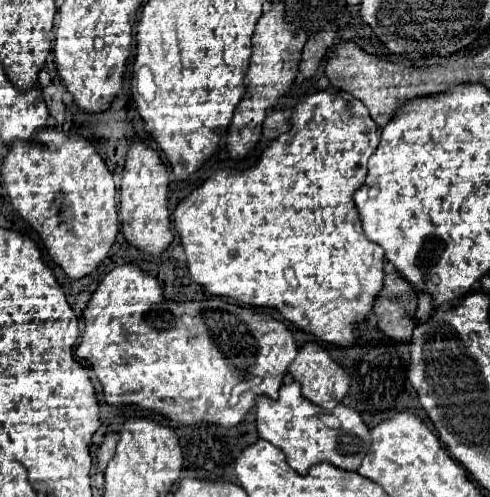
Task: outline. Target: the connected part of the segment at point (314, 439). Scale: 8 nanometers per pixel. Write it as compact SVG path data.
M296 381L284 383L280 387L278 399L262 397L262 395L256 399L258 437L276 445L286 455L288 465L294 471L298 471L300 475L306 475L312 465L322 463L322 461L328 461L346 471L356 471L362 457L366 455L366 447L370 447L368 427L364 425L358 411L354 411L342 403L338 403L336 409L332 411L332 415L336 415L340 421L338 429L326 427L320 419L322 413L324 411L318 405L314 405L302 397L300 383L296 383Z

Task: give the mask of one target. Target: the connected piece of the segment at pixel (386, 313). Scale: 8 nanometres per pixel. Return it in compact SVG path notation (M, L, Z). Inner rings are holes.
M396 271L386 273L384 287L374 299L374 315L378 321L378 329L396 341L410 341L416 305L418 299L416 291L412 297L412 285Z

